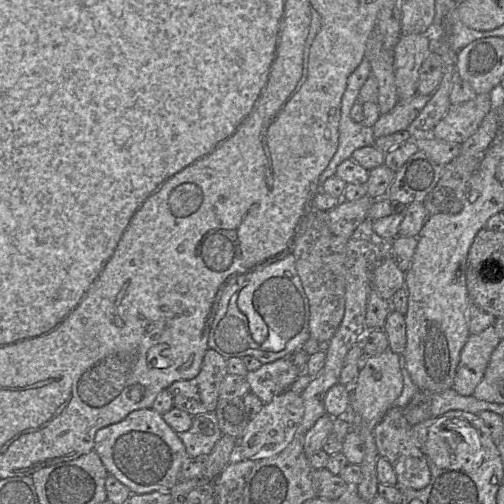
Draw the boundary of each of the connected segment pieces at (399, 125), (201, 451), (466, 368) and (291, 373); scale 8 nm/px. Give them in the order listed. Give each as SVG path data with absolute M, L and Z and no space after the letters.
M415 94L407 100L399 100L396 106L381 114L373 125L375 138L387 136L399 131L411 130L411 124L429 101L430 96Z
M215 412L193 417L189 430L177 433L189 457L208 455L222 435Z
M494 326L479 334L470 334L460 353L452 389L462 396L470 396L480 383L494 349L501 338Z
M283 357L275 362L262 364L255 371L248 371L245 378L250 386L250 392L255 394L263 404L286 390L299 377L299 369L290 357Z

